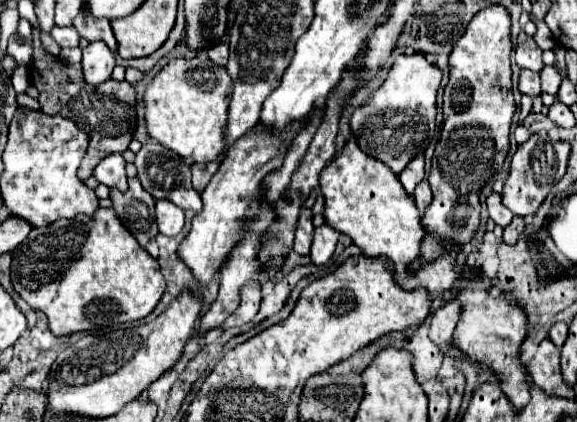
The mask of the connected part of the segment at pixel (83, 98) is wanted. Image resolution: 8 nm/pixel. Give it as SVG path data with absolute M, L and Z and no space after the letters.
M34 42L32 50L32 62L28 66L30 80L40 92L40 110L46 114L60 114L64 118L70 118L72 122L78 124L80 130L86 130L86 134L92 138L90 146L82 158L82 164L78 168L78 178L86 180L92 176L96 164L110 152L124 152L132 140L134 128L136 128L136 110L134 110L134 100L136 92L130 82L122 80L106 80L104 84L90 86L88 82L82 80L82 68L78 66L68 66L64 64L58 56L52 56L50 52L44 50L42 42Z

